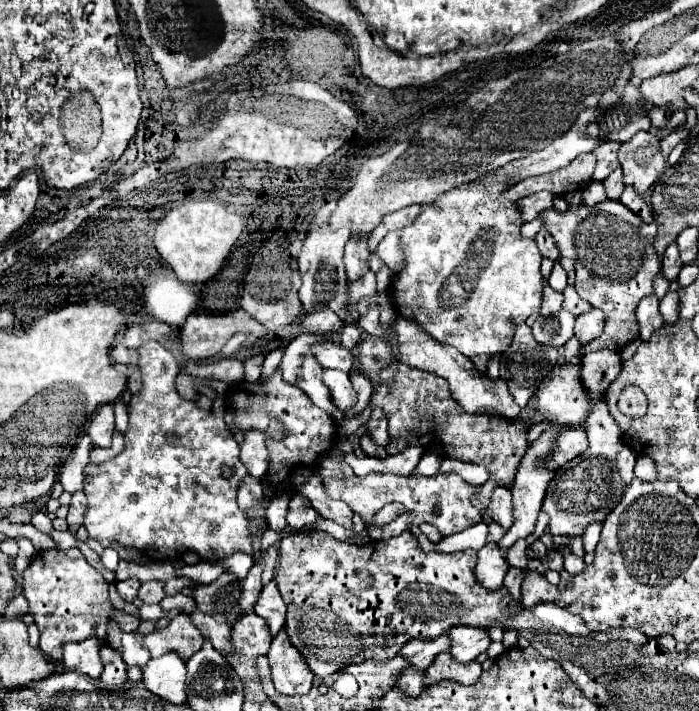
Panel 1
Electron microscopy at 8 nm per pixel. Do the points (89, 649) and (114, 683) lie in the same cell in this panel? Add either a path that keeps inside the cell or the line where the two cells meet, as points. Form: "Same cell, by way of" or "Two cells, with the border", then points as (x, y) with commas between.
Two cells, with the border (98, 682), (100, 676), (102, 675), (102, 672), (104, 671), (104, 665), (101, 659), (100, 650), (103, 648), (103, 645), (105, 643)

